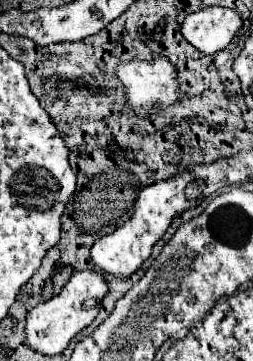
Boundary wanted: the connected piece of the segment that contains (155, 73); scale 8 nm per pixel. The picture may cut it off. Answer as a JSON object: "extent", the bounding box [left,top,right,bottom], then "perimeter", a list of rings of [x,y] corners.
{"extent":[117,57,183,109],"perimeter":[[[165,57],[125,63],[117,69],[117,75],[125,85],[129,109],[167,107],[183,97],[175,81],[175,67]]]}

